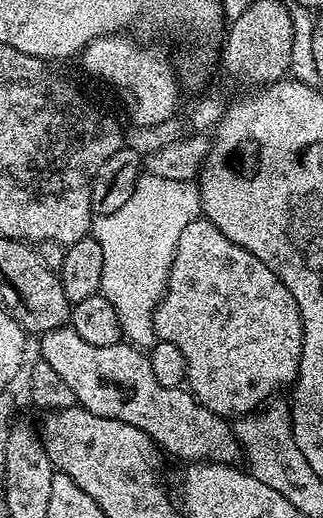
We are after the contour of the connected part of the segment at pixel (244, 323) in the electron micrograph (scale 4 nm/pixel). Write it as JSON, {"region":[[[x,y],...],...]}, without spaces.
{"region":[[[199,219],[190,221],[184,231],[180,231],[180,243],[176,243],[176,255],[172,259],[170,274],[166,280],[166,289],[158,305],[154,308],[154,331],[157,340],[172,343],[180,351],[182,361],[186,365],[186,380],[189,392],[193,393],[195,399],[208,411],[217,413],[220,417],[227,419],[237,418],[239,415],[253,413],[259,407],[265,406],[275,396],[277,389],[293,386],[298,379],[298,368],[302,362],[302,320],[300,311],[296,307],[296,299],[292,299],[292,291],[280,283],[278,276],[272,272],[256,255],[244,251],[232,239],[228,239],[217,229],[212,222]]]}

